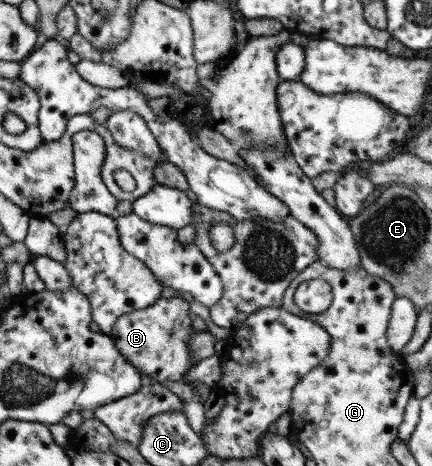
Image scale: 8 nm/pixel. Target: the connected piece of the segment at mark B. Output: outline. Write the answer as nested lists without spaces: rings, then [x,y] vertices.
[[[159,296],[151,307],[122,315],[115,320],[107,336],[113,339],[116,350],[135,367],[139,376],[148,375],[161,384],[165,380],[183,382],[194,389],[197,382],[189,382],[183,378],[184,373],[192,367],[189,358],[189,333],[193,331],[193,327],[189,312],[188,303],[183,299]]]

